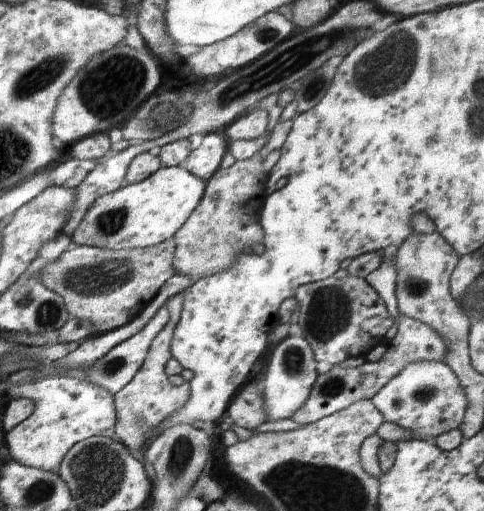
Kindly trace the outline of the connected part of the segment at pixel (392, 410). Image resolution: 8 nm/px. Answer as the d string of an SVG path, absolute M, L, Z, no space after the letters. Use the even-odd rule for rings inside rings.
M420 361L406 365L371 400L384 422L408 429L416 440L435 439L442 433L458 429L468 407L458 377L442 361Z

